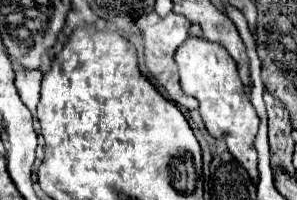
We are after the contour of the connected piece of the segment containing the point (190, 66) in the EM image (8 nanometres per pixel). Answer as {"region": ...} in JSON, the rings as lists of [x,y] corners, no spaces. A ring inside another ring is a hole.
{"region":[[[188,37],[186,43],[182,43],[178,49],[176,49],[176,65],[180,69],[180,83],[182,83],[182,91],[186,95],[192,95],[198,99],[200,103],[200,115],[206,123],[206,129],[212,137],[216,139],[224,139],[226,145],[228,145],[228,151],[242,163],[242,167],[250,173],[252,179],[258,177],[258,157],[256,157],[256,147],[254,147],[254,137],[258,133],[258,125],[260,125],[260,119],[244,91],[244,83],[240,81],[240,77],[236,75],[236,63],[232,63],[230,55],[224,51],[224,47],[220,47],[220,43],[212,43],[212,41],[206,41],[206,39],[198,39],[198,37]]]}

